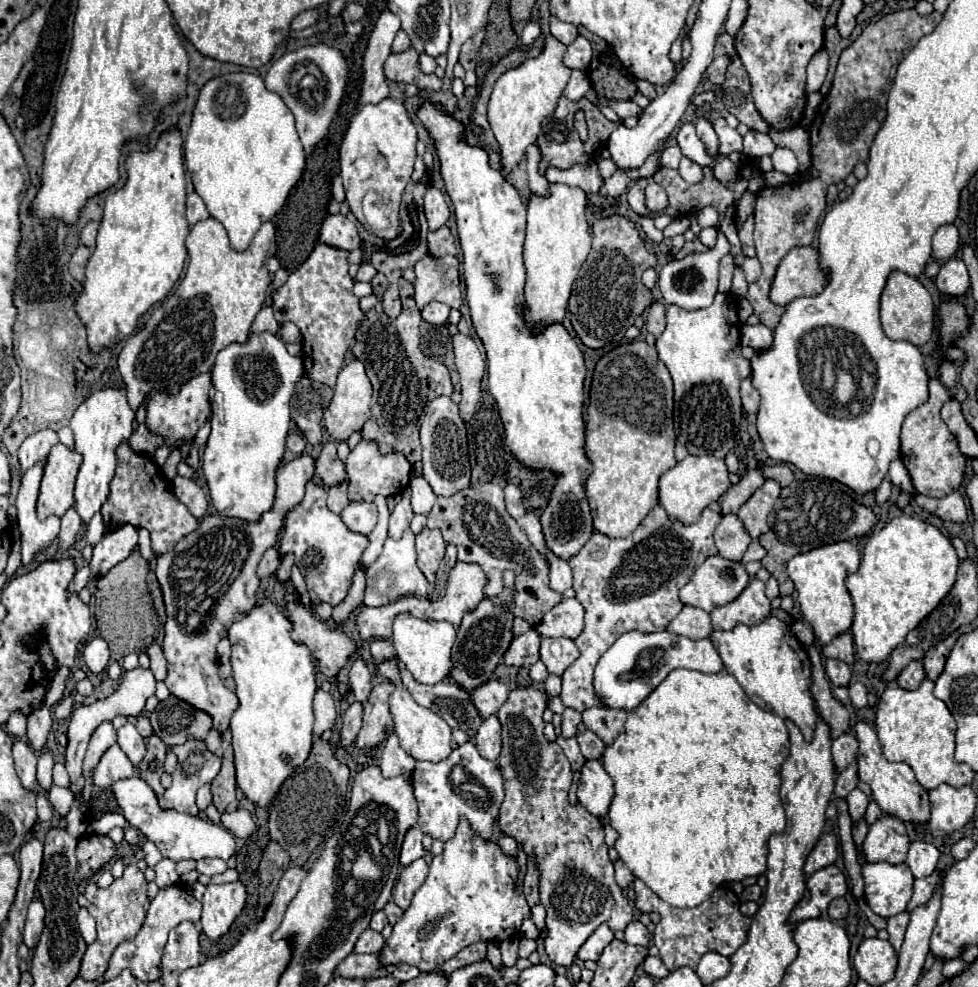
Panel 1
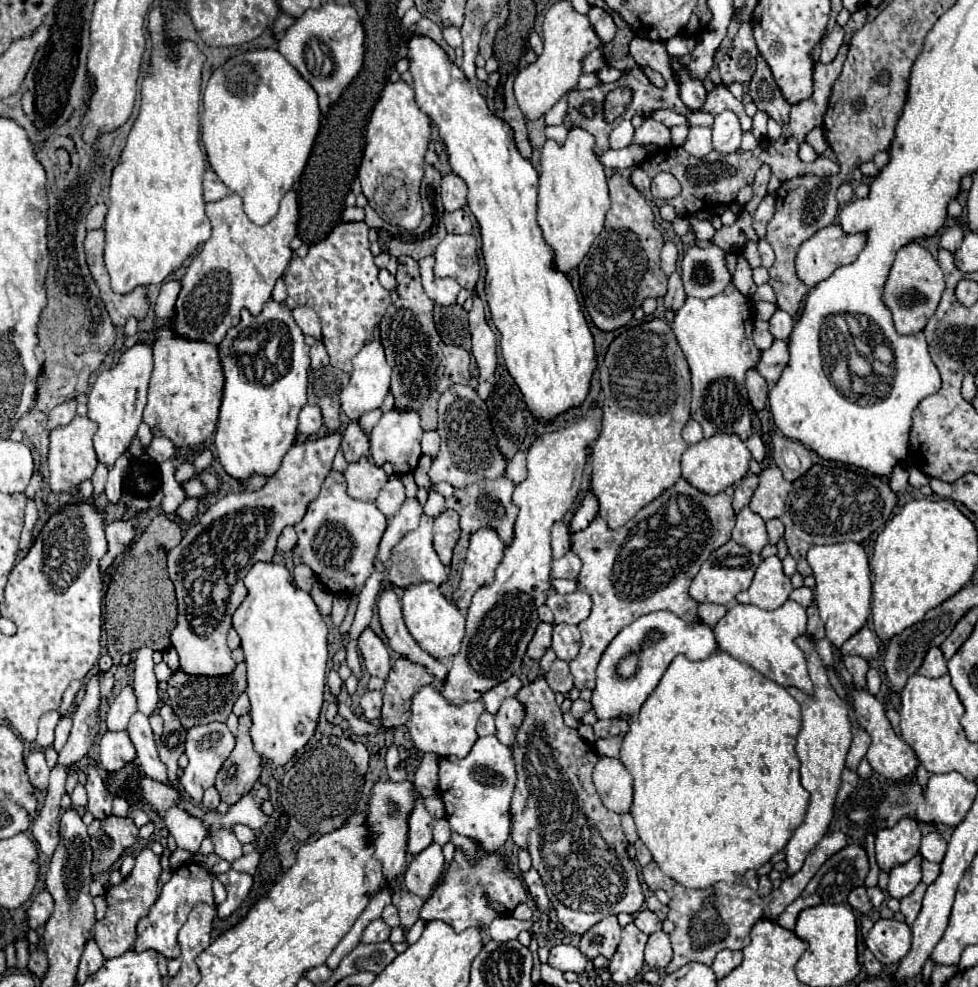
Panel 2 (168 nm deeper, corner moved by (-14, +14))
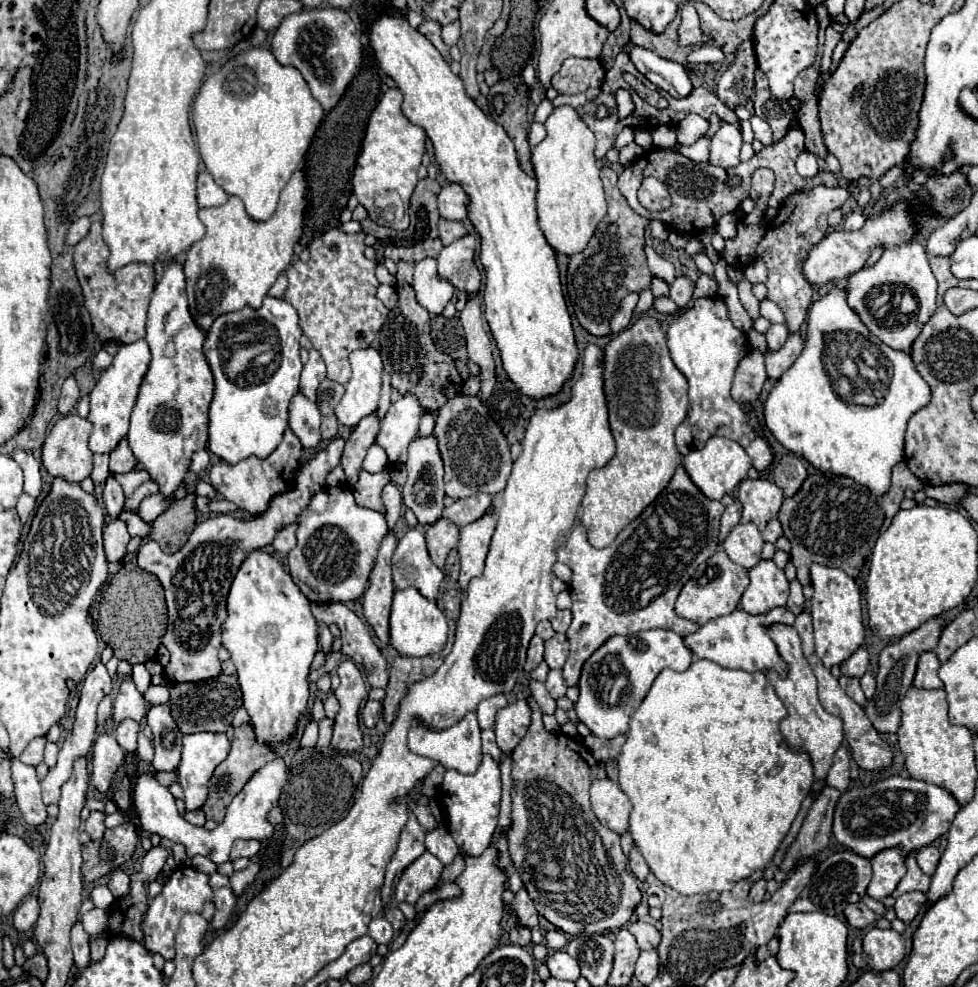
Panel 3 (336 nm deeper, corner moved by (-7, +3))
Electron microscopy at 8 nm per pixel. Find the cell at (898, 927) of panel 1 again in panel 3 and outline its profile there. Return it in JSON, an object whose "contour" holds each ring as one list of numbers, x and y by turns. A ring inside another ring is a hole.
{"contour":[[912,891,912,893,904,893,896,899,896,905,894,905,894,911,896,911,896,917,900,921,904,921,906,925,910,925,914,921,914,917,922,911,926,903,926,895,920,893,920,891]]}

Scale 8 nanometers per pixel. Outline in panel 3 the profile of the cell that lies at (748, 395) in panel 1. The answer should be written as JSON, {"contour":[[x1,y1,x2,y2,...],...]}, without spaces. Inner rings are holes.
{"contour":[[792,333,792,335,788,337,788,341,784,343,782,349,778,349,778,351,768,351,768,353,766,353,766,375,768,375,770,379,780,379,782,373,784,373,784,371,796,361,796,357,800,355,802,345,804,345,804,341,802,341,800,333]]}

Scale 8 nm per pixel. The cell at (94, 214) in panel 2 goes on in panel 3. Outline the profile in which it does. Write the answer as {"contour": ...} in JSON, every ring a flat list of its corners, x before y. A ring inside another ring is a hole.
{"contour":[[80,217,78,221,74,221,68,231,68,245,76,245,78,241,82,241,88,235,90,225,92,225,90,217]]}

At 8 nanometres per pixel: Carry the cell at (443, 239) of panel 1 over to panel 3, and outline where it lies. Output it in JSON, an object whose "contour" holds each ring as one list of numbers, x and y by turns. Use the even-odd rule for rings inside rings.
{"contour":[[440,219,438,223,438,233,440,233,440,239,444,245,450,245,452,241,468,235,468,231,464,229,462,223,458,221,448,221,448,219]]}

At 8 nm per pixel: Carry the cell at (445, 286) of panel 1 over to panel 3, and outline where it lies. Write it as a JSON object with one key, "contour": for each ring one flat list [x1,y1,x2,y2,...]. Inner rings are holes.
{"contour":[[466,235,448,247,444,247,438,261,438,277,442,281,450,281,462,293,476,293,480,289,480,271,474,265,474,235]]}

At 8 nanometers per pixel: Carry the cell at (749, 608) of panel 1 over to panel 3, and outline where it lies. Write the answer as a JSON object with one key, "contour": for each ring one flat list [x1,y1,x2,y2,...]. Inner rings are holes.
{"contour":[[760,561,750,569,750,585,746,587,740,607,750,615,762,615,774,607,786,605,788,581,784,571,774,565,774,561]]}

